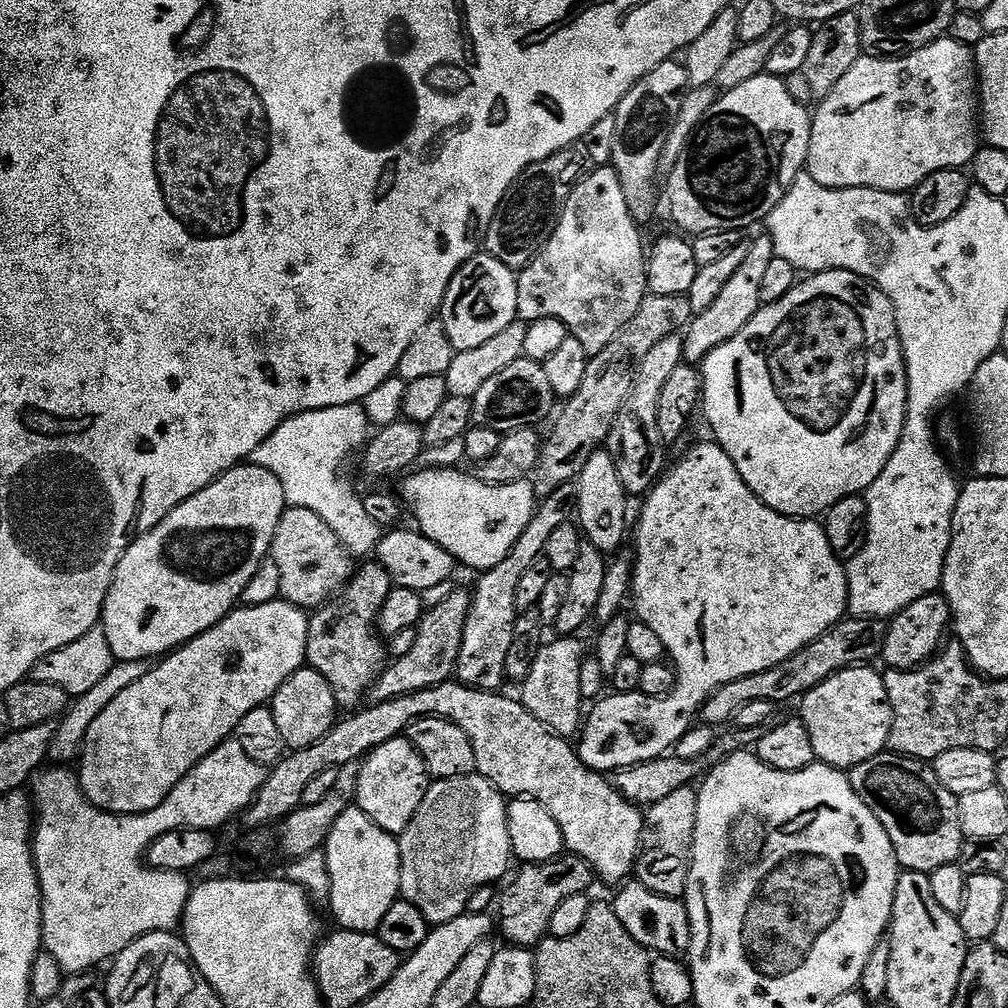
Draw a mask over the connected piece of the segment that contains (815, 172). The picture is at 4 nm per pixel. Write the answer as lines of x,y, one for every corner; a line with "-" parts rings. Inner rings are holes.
941,38
934,41
933,44
919,48
917,52
909,52
899,58
881,58
876,54
861,55
860,60
854,62
854,66
850,66
850,70
846,70
842,78
838,78
838,86
834,86
834,90
830,90
830,94
823,97
815,108
812,116
812,133
810,134
806,172
807,175
814,178
814,182
827,188
873,188
889,194
908,194
915,190
926,177
938,170
943,168
967,169
971,165
976,149
982,144
982,128
978,123
976,57
973,49
951,38

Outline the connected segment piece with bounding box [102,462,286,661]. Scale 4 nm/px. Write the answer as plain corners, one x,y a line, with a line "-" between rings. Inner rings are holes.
245,462
229,472
225,472
213,484
206,486
198,494
194,494
190,499
183,500
181,504
167,516
158,526
154,526
149,532
142,536
137,536
132,544
126,550
126,554
121,558
118,570
112,579
112,585
108,591
108,597
104,603
104,615
102,617
102,627
106,638
110,642
113,657
117,661
121,660
147,660
163,657
165,654
171,654
177,648
189,644
196,636
201,636
206,630
225,620
228,613
233,611
241,603
246,582
254,578
254,574
259,570
260,565
269,559
274,542
274,534
278,530
278,522
282,518
286,507
284,499
282,482
270,472
269,469
262,469
253,462

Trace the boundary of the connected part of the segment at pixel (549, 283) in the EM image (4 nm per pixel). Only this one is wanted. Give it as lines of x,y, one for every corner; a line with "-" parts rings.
596,166
591,169
593,172
588,177
585,175
583,179
577,183
576,187
572,189
570,198
563,208
563,214
560,216
559,224
555,228
554,234
548,239
546,246
539,252
539,254
525,267
521,269
517,277
516,285
516,310
517,317
525,323
532,323
534,321
541,321
542,318
558,318
559,321
568,327
569,335
578,338
585,347
588,356
591,358
601,353
616,334
627,325
633,318
634,314
639,310
641,302
647,296
647,257
646,244
642,242
641,227
636,223
636,220
629,212
629,206
626,204
626,194
620,176
617,174
615,167
612,166

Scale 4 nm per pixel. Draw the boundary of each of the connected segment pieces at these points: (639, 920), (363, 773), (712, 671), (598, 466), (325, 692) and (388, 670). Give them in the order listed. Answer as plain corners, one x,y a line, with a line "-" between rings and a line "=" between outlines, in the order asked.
635,878
621,883
618,891
620,893
616,900
611,901
611,906
618,914
618,922
626,926
630,938
634,938
653,954
687,957
690,946
690,918
687,903
683,899
658,894
=
407,738
388,740
368,753
360,764
354,804
382,826
382,830
399,834
406,830
410,818
414,818
422,798
428,793
429,783
428,767
412,741
=
715,442
700,444
685,454
684,460
669,467
666,474
661,475
657,485
647,493
643,501
644,509
640,512
640,521
634,524
634,547
636,550
636,568
632,571
631,603
636,603
636,612
639,623
650,626
658,638
662,638
664,651
670,657
671,663
676,669
676,688
669,696
645,696
643,692
625,692
613,695
613,700
600,698
591,705
592,713
587,713
579,733
578,751
580,761
591,768
593,772
601,774
614,774
622,768
629,768
635,764
641,764
643,760
659,760
665,754
671,753
677,747
681,738
694,728
692,719
701,715
702,709
711,698
713,692
718,691
723,684
729,684
735,680
741,680
754,674
762,674
798,654
810,642
817,640
822,634
829,632
835,624
845,619
848,612
848,574
846,564
835,550
830,546
830,538
826,534
823,523
812,518
797,518
778,514
770,506
766,506
746,486
742,474
738,474
738,466
730,462
730,458
720,445
=
606,450
590,454
586,466
581,470
576,486
576,512
578,527
587,543
605,554
614,554
625,547
630,536
630,520
628,524
628,503
630,497
622,486
622,478
618,478
618,466
614,466
614,458
=
311,666
299,668
292,677
272,696
270,707
274,714
274,723
284,739
285,749
295,750
314,746
331,728
338,723
338,705
334,698
334,690
318,670
=
468,590
452,592
449,596
442,597
433,608
431,605
416,628
416,641
410,654
395,657
385,667
370,689
370,696
373,696
371,699
376,702
393,700
449,683
456,671
456,659
462,650
462,634
466,630
466,618
470,614
471,605
472,592

